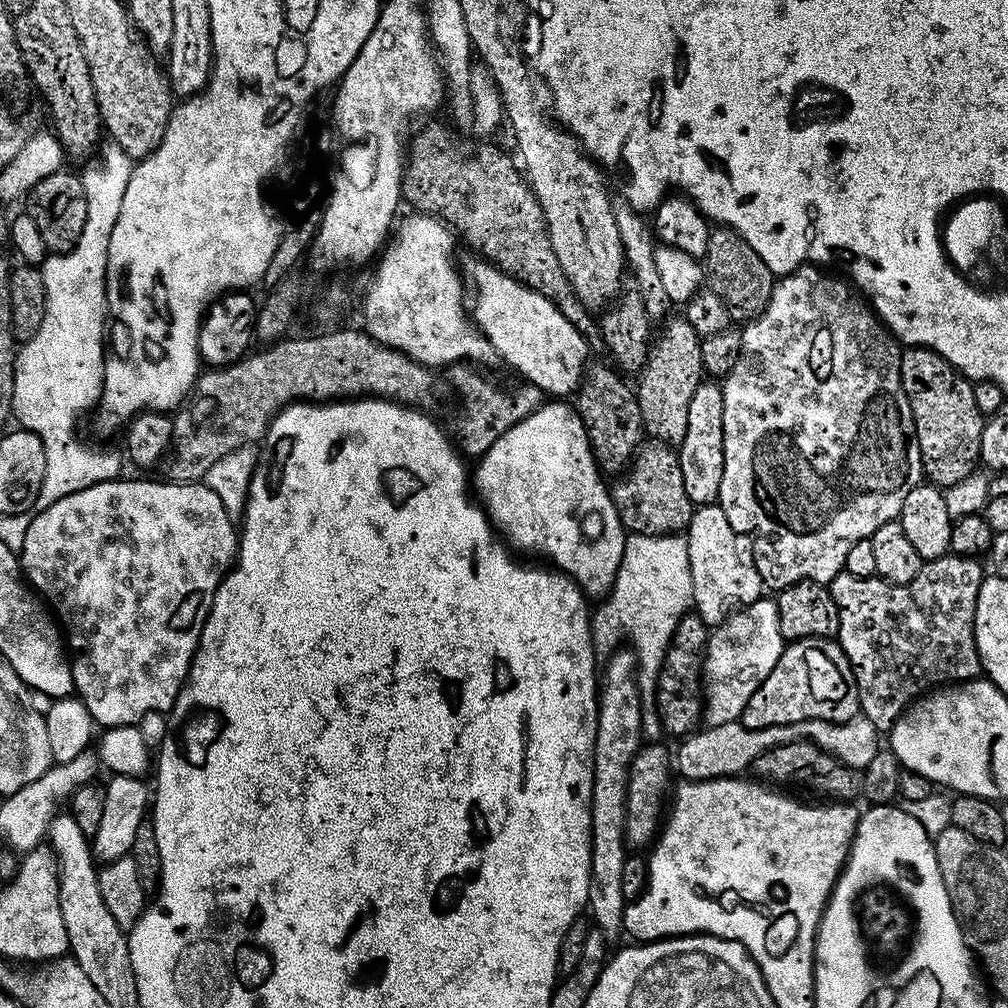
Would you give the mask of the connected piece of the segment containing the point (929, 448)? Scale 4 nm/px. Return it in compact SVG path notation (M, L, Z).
M908 346L900 354L900 381L910 402L925 477L941 490L977 471L985 417L974 403L973 381L932 348Z

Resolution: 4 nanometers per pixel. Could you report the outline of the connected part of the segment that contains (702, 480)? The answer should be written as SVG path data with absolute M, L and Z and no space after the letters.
M702 382L698 390L694 390L694 398L690 398L686 438L682 438L682 442L678 445L678 455L682 466L682 483L686 485L686 498L690 498L694 506L714 504L720 499L724 465L723 409L724 389L719 383Z

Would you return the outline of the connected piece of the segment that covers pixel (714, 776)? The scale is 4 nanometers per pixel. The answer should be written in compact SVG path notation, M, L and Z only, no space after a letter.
M863 714L839 724L833 720L803 720L782 726L769 728L748 728L739 722L722 726L701 727L699 730L683 737L679 741L680 749L674 752L674 768L686 780L719 780L736 778L743 770L751 769L754 758L774 746L782 746L786 742L809 740L823 752L838 758L846 766L863 769L870 766L874 754L882 747L881 733L877 732L874 722L867 720Z

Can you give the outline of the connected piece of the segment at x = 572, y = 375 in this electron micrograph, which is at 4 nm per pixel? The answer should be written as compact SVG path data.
M483 258L477 261L468 268L476 283L476 301L473 304L471 301L470 316L480 333L492 344L493 353L549 397L571 397L579 389L590 364L590 349L584 335L566 322L564 315L542 298L542 294L527 288L513 276L505 276L495 264Z

